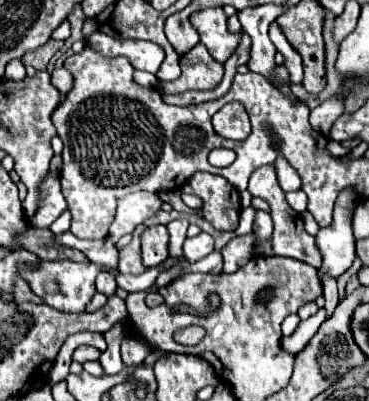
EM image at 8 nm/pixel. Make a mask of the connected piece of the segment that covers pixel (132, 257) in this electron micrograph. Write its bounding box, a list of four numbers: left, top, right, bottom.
[118,225,146,275]

